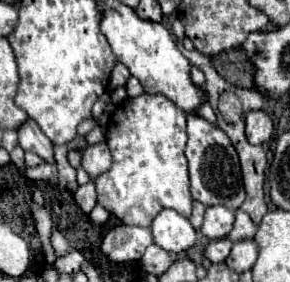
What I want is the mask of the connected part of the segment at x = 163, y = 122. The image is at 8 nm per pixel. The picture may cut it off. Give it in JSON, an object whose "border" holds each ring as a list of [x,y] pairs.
{"border":[[[142,93],[140,97],[126,99],[118,109],[110,115],[106,129],[106,143],[112,153],[112,167],[96,179],[98,203],[108,209],[108,213],[116,215],[126,225],[150,227],[154,217],[162,209],[174,209],[184,217],[190,217],[192,197],[188,187],[188,167],[184,157],[186,147],[186,115],[174,103],[170,103],[162,95]]]}

